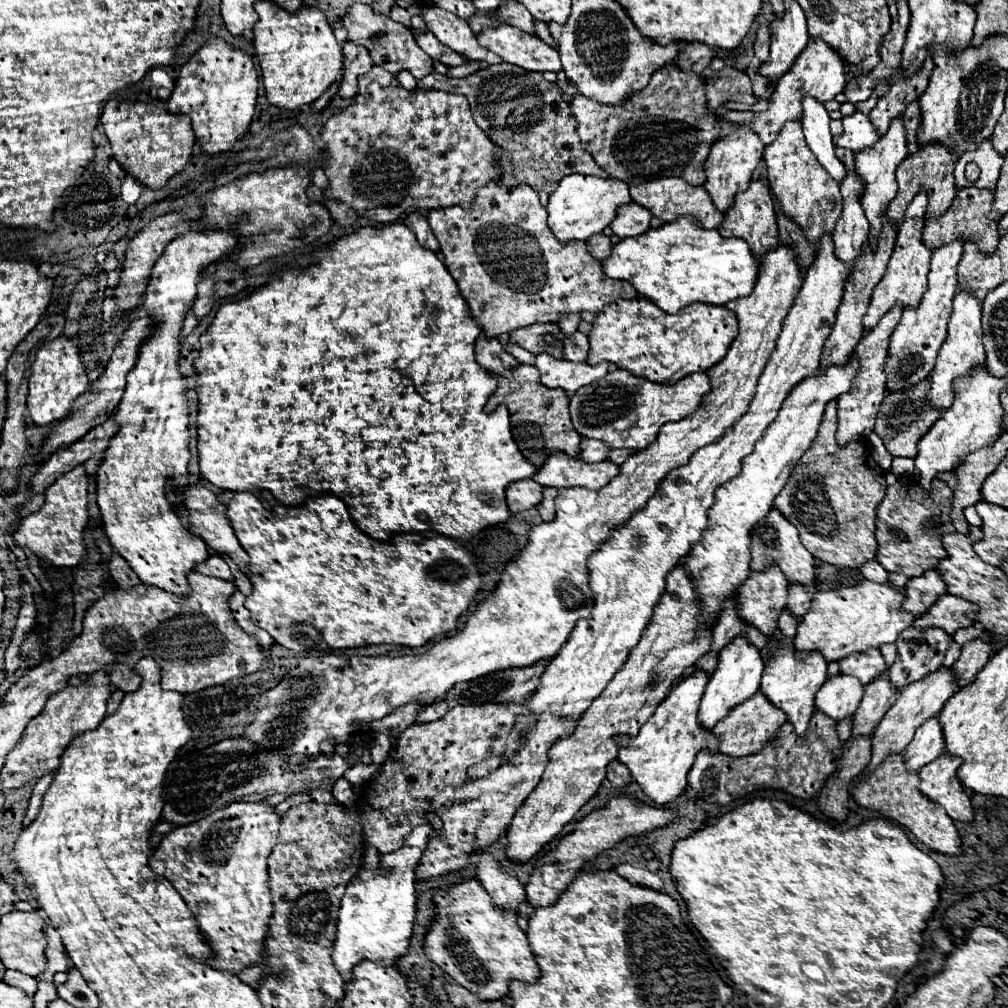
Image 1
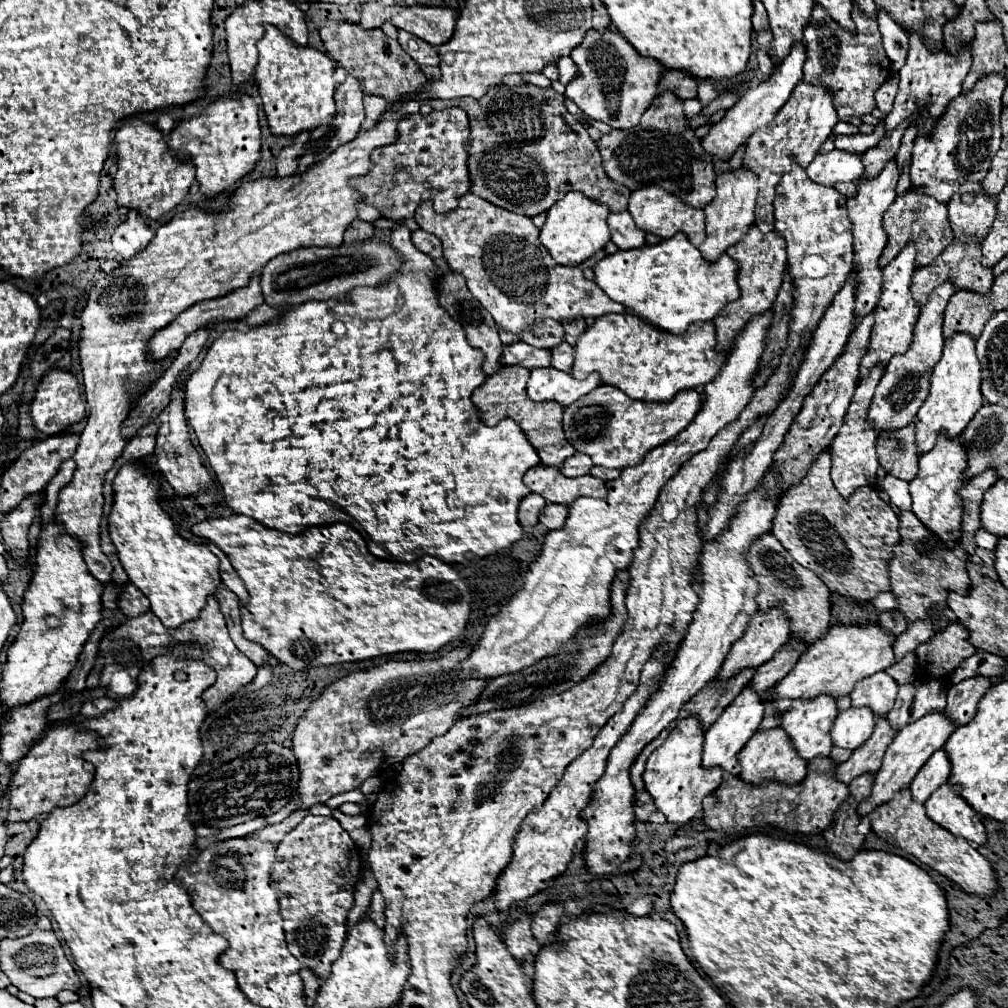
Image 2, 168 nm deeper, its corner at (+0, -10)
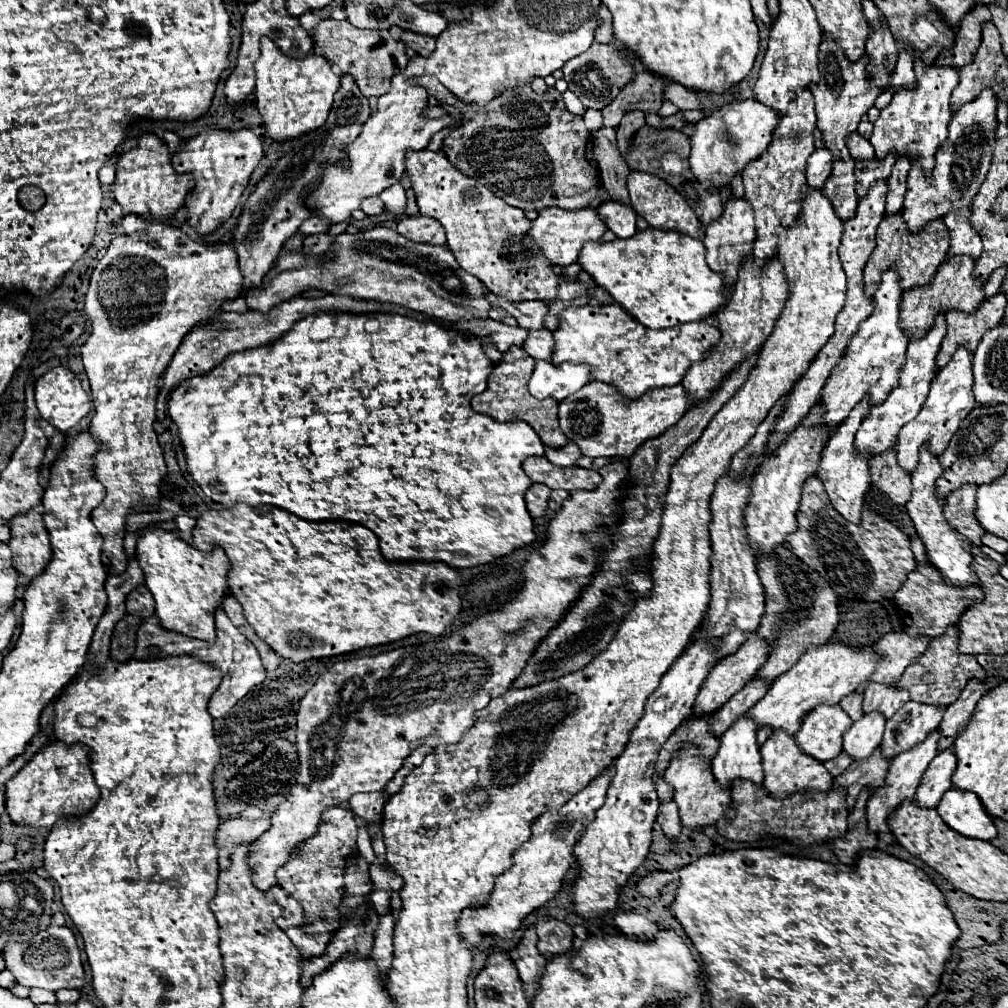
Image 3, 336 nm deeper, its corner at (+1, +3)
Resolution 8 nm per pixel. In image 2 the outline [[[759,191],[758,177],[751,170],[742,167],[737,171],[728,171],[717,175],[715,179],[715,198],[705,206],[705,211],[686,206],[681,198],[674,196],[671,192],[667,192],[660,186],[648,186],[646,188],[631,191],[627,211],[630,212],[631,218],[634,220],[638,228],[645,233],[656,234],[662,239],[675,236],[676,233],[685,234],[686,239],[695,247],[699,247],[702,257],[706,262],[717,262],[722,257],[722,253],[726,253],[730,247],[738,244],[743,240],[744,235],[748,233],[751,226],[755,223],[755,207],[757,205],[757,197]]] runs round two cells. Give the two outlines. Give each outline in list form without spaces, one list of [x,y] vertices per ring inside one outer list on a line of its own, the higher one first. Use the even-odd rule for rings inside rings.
[[[742,167],[737,171],[728,171],[717,175],[715,179],[715,198],[705,206],[706,238],[699,246],[706,262],[717,262],[730,247],[743,240],[755,223],[755,207],[759,191],[758,177],[751,170]]]
[[[660,186],[631,191],[627,211],[630,212],[638,228],[645,233],[656,234],[662,239],[675,236],[676,233],[685,234],[686,239],[695,247],[699,247],[706,238],[705,213],[691,206],[686,206],[681,198],[667,192]]]

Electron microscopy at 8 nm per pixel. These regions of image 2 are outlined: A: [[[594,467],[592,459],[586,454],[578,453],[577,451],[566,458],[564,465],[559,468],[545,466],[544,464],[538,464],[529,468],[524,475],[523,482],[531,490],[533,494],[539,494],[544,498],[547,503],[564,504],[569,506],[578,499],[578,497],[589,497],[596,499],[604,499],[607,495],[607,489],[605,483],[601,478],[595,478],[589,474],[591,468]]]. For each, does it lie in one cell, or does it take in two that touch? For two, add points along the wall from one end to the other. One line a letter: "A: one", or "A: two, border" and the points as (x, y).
A: two, border (559, 471), (569, 477), (588, 474)

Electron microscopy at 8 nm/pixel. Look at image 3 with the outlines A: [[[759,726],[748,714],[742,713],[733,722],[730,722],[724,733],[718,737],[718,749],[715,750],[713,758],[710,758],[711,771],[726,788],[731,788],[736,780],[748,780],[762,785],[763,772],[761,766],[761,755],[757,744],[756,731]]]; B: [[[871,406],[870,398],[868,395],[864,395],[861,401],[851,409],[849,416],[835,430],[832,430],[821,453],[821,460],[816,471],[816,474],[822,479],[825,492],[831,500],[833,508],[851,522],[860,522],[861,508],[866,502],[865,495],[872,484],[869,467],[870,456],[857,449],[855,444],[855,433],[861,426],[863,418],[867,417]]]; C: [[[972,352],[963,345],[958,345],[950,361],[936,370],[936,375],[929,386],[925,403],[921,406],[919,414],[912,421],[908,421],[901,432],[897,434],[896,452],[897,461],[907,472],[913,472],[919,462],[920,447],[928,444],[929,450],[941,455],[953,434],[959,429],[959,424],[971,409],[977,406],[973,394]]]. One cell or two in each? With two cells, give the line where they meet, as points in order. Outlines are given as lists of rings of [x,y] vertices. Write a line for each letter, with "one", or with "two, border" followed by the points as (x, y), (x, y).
A: one
B: one
C: one

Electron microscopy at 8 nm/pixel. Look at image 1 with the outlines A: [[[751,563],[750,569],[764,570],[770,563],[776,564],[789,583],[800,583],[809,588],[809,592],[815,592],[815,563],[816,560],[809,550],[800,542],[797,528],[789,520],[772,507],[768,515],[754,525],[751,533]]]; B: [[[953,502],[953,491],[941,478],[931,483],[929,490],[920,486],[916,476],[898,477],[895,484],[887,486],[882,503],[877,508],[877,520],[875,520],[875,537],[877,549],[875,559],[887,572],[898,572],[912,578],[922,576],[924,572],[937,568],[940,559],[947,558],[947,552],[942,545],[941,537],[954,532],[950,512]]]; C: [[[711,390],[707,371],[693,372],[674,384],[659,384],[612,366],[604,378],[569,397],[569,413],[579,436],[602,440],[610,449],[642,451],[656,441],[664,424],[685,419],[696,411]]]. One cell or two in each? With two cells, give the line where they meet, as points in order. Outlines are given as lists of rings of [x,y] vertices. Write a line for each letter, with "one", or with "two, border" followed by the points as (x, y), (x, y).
A: one
B: one
C: one

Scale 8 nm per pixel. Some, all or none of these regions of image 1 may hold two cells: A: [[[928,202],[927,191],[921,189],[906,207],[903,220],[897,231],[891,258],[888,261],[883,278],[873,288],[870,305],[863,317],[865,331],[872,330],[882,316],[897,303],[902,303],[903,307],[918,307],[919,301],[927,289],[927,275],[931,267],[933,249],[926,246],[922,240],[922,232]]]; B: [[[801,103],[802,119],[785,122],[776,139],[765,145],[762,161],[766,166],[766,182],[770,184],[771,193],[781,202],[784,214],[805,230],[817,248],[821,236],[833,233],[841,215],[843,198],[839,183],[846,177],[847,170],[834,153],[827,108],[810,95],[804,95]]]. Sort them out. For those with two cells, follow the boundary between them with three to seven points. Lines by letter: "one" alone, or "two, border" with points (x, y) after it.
A: one
B: two, border (801, 120), (805, 144), (823, 169), (838, 183)

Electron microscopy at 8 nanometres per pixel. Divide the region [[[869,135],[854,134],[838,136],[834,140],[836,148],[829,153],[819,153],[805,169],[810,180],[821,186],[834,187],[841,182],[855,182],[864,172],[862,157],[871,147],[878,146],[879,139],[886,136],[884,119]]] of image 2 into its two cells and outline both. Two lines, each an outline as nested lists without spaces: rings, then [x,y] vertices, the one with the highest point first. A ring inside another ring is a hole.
[[[884,119],[879,120],[880,123],[874,129],[874,132],[869,135],[865,134],[854,134],[846,136],[838,136],[834,140],[835,149],[842,151],[849,151],[850,153],[864,155],[867,150],[870,150],[871,147],[878,146],[879,139],[886,136],[884,129]]]
[[[834,149],[829,153],[819,153],[805,169],[810,180],[821,186],[834,187],[841,182],[855,182],[864,172],[863,155]]]

